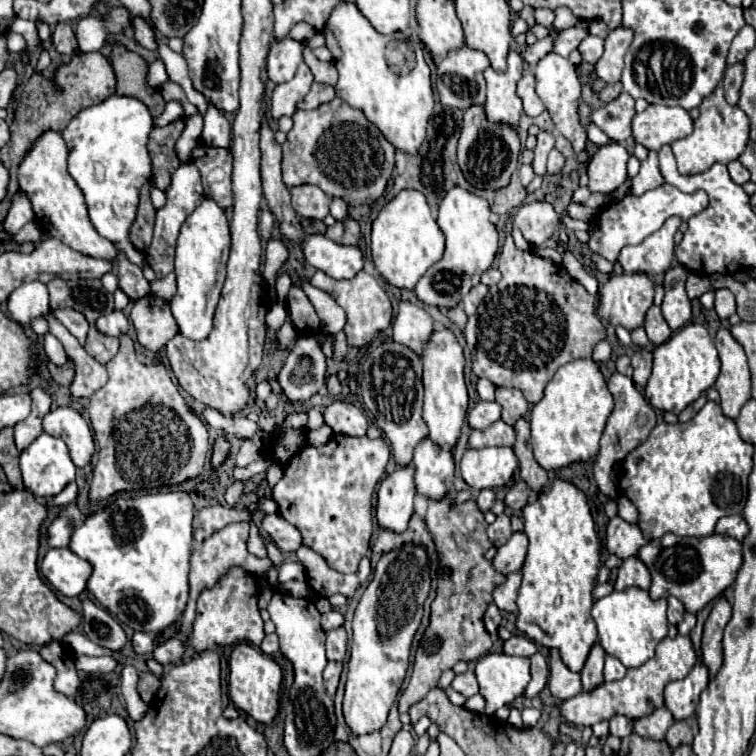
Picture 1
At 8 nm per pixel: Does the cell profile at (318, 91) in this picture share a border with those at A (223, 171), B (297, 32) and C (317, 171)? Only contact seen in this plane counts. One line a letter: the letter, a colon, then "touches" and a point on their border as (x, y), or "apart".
A: apart
B: apart
C: touches (317, 106)

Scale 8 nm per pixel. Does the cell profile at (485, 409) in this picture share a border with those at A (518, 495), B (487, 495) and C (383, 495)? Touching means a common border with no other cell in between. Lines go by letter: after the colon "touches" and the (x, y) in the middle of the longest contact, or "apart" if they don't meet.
A: apart
B: apart
C: apart

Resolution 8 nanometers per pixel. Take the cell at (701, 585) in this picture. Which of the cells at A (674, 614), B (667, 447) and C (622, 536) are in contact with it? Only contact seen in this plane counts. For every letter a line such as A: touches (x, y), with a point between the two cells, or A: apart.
A: touches (678, 600)
B: touches (681, 536)
C: touches (641, 546)

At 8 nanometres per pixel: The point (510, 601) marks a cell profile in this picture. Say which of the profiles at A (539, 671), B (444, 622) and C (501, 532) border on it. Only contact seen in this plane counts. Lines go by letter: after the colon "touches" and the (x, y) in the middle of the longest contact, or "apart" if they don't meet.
A: apart
B: touches (496, 587)
C: apart

